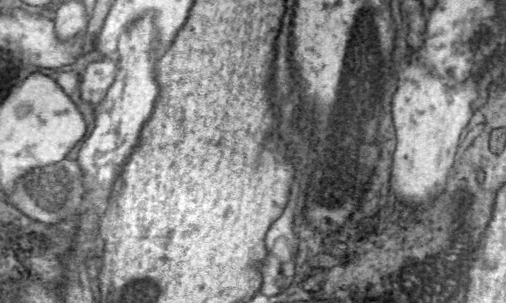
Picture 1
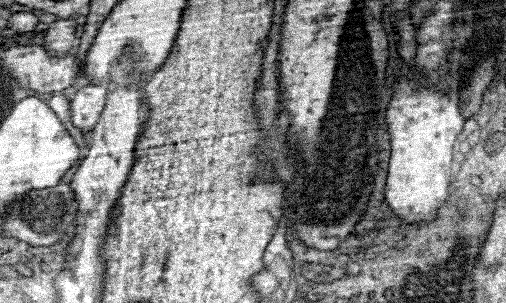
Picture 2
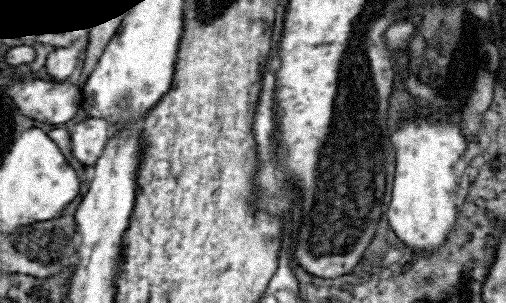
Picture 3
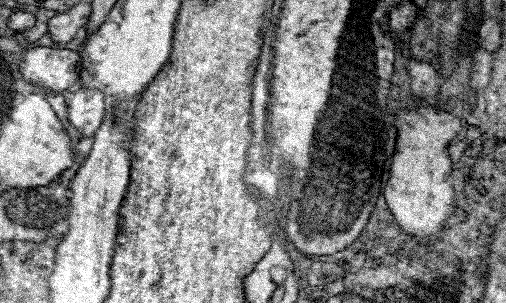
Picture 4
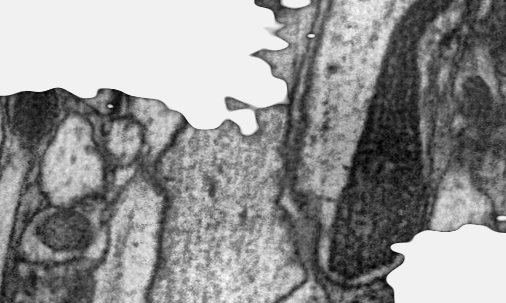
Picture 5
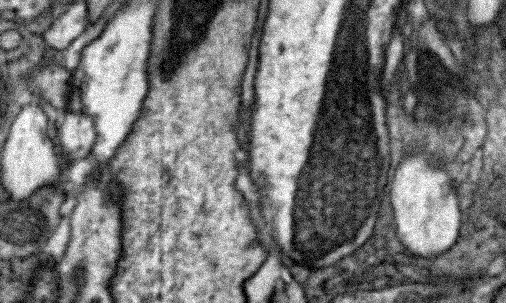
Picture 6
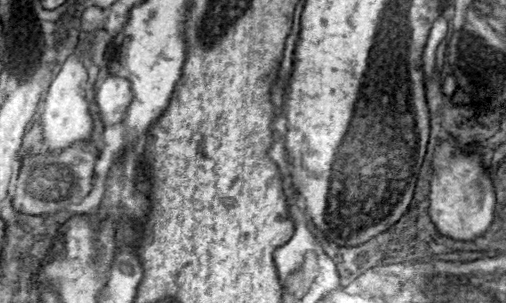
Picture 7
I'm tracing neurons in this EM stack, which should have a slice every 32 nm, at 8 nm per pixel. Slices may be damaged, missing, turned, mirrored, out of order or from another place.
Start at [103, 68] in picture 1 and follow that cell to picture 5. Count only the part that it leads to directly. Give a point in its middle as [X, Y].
[124, 138]

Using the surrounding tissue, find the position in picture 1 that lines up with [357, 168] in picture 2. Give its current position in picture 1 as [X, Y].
[362, 157]

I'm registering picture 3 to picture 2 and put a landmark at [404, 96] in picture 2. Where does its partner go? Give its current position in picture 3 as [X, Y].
[405, 118]

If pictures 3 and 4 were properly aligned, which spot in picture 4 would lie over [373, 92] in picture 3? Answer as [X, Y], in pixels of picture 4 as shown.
[373, 69]

